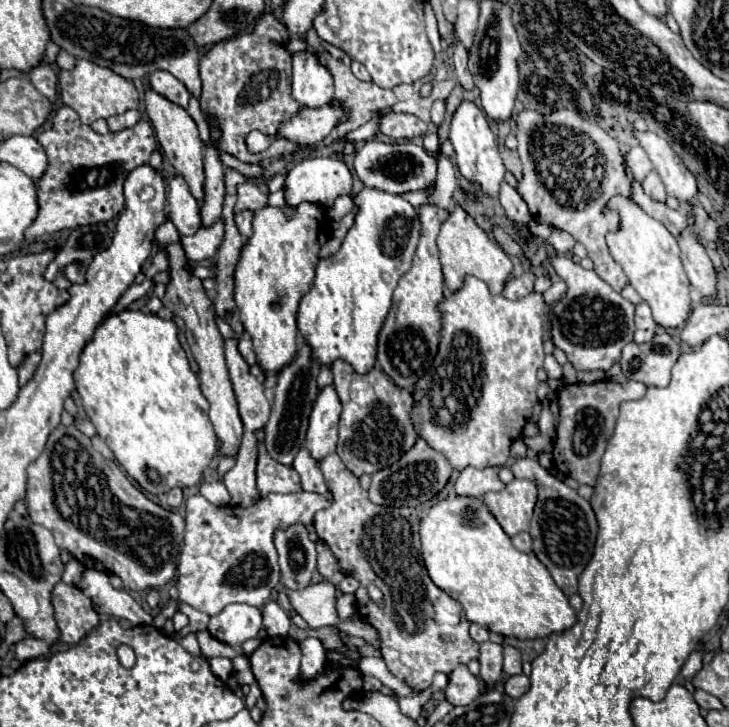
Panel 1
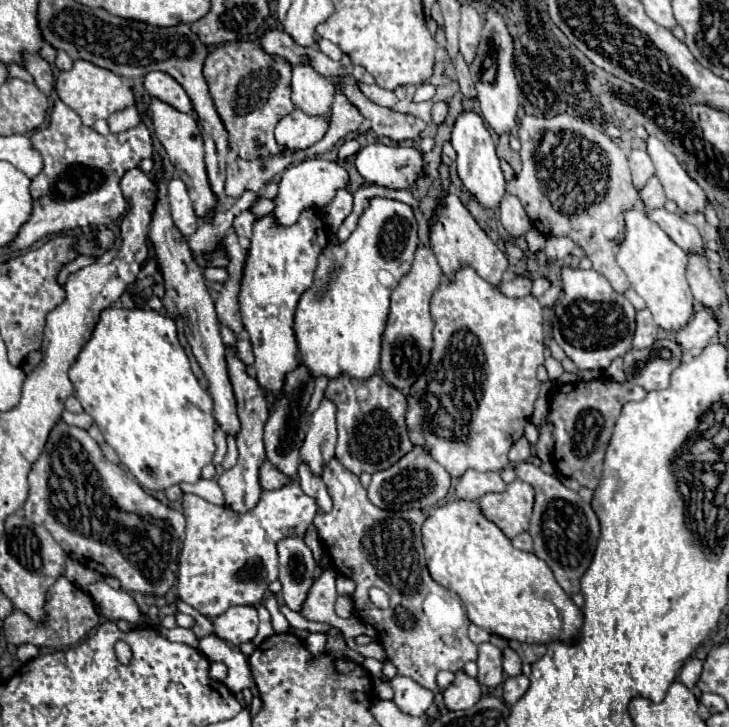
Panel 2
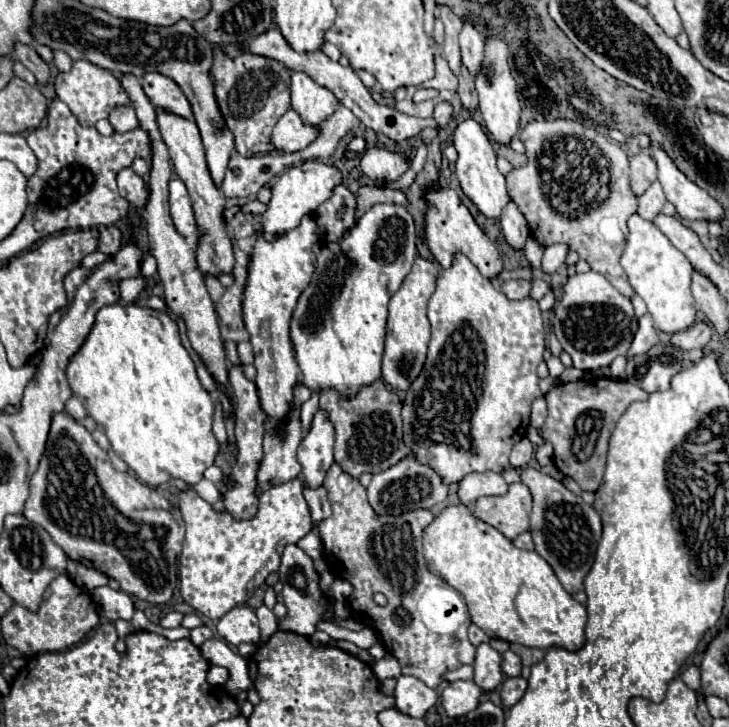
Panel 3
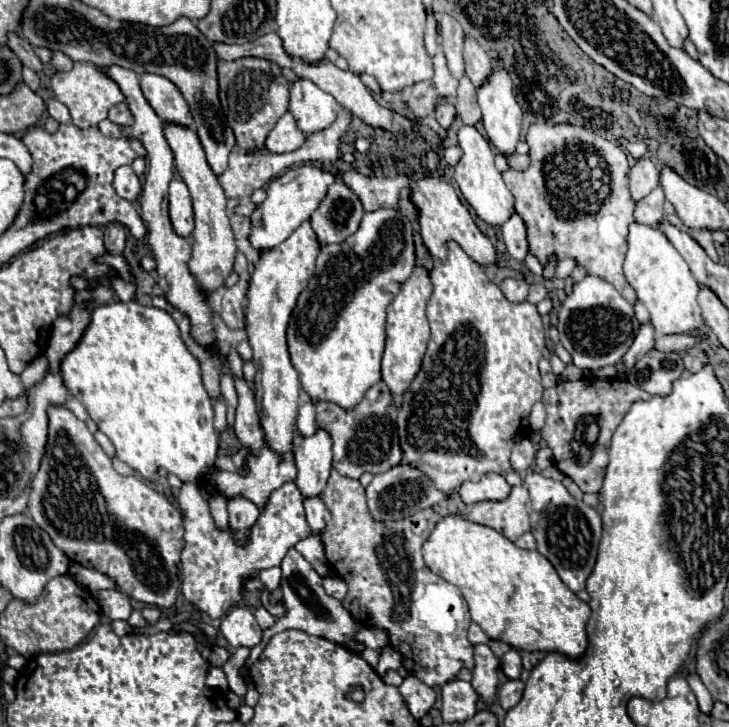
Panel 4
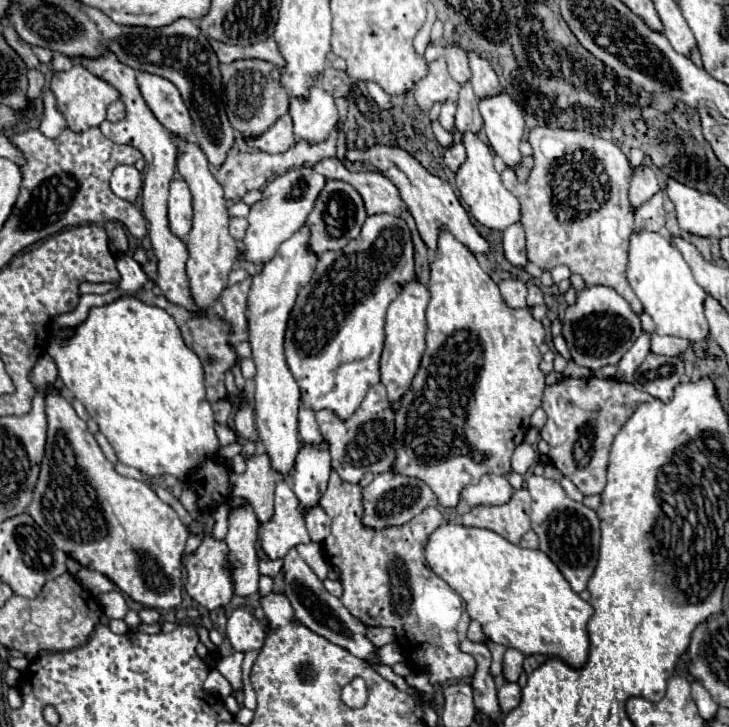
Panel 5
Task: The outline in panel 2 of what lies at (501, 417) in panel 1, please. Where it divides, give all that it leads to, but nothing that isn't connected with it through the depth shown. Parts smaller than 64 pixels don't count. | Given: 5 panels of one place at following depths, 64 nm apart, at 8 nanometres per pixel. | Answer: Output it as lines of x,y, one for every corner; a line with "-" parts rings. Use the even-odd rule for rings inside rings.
462,268
456,278
444,280
442,286
436,290
436,294
432,296
430,302
430,312
434,318
434,348
432,348
432,358
428,368
424,370
424,374
412,384
410,394
408,394
408,410
406,410
406,424
408,424
408,432
410,432
410,440
412,444
420,444
424,446
434,460
438,460
452,476
462,476
468,468
480,470
480,472
488,472
488,470
502,470
510,464
508,460
508,450
514,444
516,438
522,438
524,426
530,422
530,416
534,412
534,402
538,398
538,390
540,390
540,380
536,378
536,368
540,364
544,364
544,334
542,334
542,306
538,302
538,298
534,298
532,294
512,300
506,298
500,290
496,290
494,286
490,286
486,280
482,280
472,268

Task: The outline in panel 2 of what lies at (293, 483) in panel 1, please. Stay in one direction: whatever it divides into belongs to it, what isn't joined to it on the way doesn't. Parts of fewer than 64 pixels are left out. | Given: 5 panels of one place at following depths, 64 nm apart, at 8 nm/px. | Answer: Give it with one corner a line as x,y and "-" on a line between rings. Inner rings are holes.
268,458
262,462
260,466
260,486
262,490
278,490
284,484
290,484
292,478
284,476
284,472
280,472

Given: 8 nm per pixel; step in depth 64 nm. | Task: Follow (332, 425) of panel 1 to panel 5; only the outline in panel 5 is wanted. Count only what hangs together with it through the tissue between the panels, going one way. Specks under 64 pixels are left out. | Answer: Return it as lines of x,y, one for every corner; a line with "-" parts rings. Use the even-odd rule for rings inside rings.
326,440
320,444
300,446
292,472
292,488
304,510
316,506
320,496
326,492
330,470
330,452

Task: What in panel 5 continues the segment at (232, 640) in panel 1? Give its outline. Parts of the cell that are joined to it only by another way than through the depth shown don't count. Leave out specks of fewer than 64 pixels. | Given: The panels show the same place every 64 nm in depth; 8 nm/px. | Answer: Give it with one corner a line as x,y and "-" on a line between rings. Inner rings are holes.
236,608
226,622
226,636
234,650
238,652
250,652
250,650
260,650
264,646
264,628
262,624
254,618
252,612
244,608

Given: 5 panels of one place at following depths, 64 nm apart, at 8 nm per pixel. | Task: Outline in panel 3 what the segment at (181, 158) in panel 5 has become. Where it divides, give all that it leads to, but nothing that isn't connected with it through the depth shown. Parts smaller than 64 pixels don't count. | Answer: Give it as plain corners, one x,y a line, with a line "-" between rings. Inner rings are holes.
156,108
156,120
158,120
162,140
168,146
174,170
182,178
182,182
186,184
190,200
192,200
192,208
194,208
194,214
196,214
196,222
198,222
196,262
198,262
198,270
206,276
230,272
232,266
234,266
234,254
232,254
232,242
230,242
230,236
228,236
228,230
226,230
226,224
224,224
224,218
222,218
224,196
214,186
214,182
210,178
208,166
206,166
206,160
204,160
204,146
202,146
196,122
194,120
184,120
182,116
176,116
176,114
172,114
164,108

